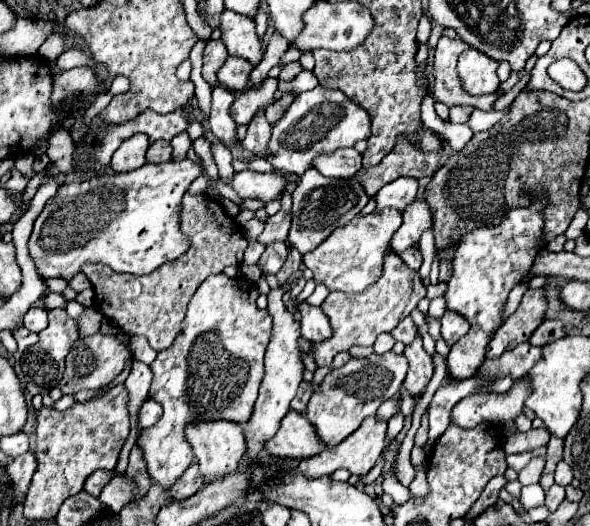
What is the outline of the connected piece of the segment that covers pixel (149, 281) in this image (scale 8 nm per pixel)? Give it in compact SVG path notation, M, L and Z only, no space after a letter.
M183 195L181 209L181 231L189 239L189 249L175 261L163 263L149 275L127 275L115 273L111 267L101 263L83 265L83 273L93 283L95 307L127 335L143 335L155 351L171 347L175 341L183 317L187 313L187 303L197 291L197 287L215 273L221 273L227 265L241 267L247 241L241 227L225 213L225 209L209 195Z

